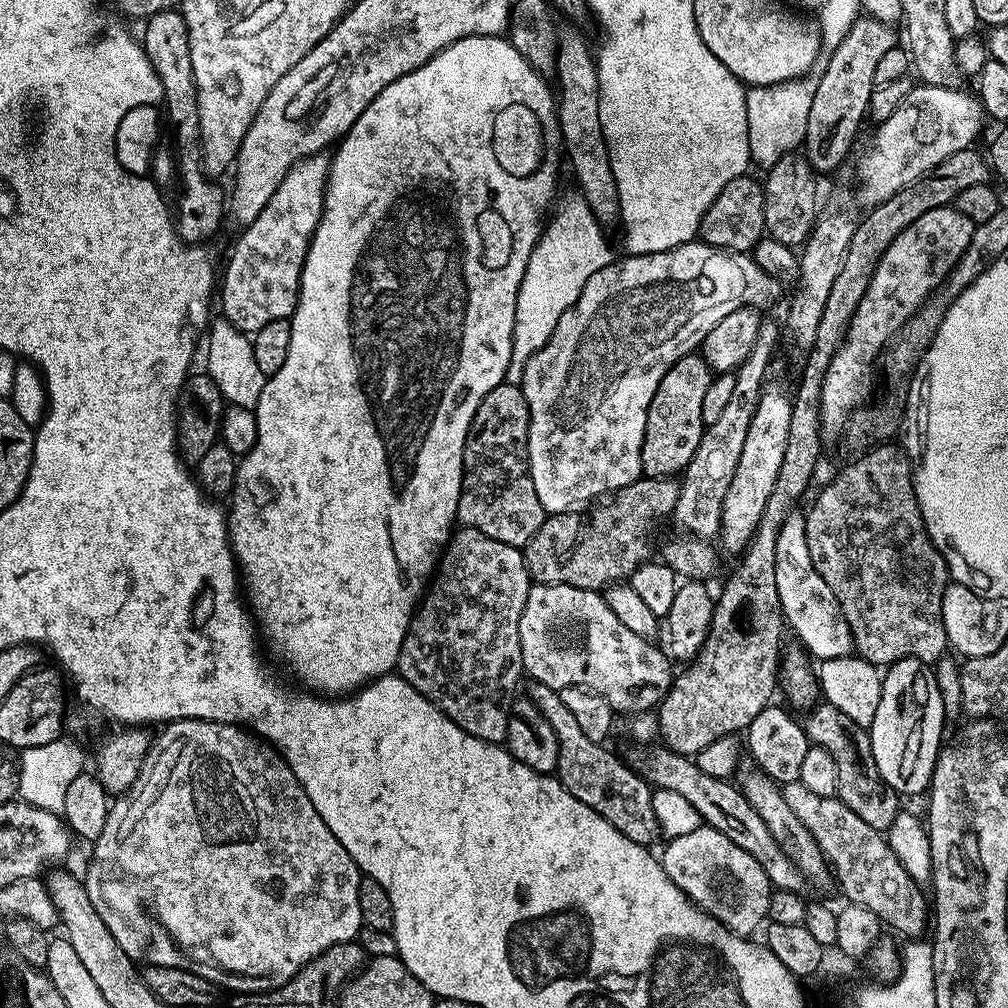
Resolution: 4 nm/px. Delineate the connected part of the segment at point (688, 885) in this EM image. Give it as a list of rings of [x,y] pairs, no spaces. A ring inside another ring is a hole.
[[[707,826],[690,830],[690,834],[673,836],[667,843],[664,856],[662,855],[662,863],[670,882],[674,882],[674,886],[678,886],[678,890],[686,893],[703,912],[710,913],[719,924],[725,924],[737,936],[745,938],[751,937],[752,931],[760,923],[763,925],[768,920],[768,907],[774,889],[766,878],[766,870],[762,870],[762,866],[758,866],[758,862],[750,854],[746,854],[742,846],[734,846],[734,842],[726,838],[726,834]]]

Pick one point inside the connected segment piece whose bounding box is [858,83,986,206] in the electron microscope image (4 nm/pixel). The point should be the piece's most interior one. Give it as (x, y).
(933, 122)

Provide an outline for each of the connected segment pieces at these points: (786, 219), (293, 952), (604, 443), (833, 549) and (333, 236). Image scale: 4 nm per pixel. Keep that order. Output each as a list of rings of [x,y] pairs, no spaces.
[[[799,151],[789,152],[773,163],[763,177],[764,186],[764,231],[782,242],[787,248],[795,249],[803,245],[816,227],[818,204],[816,208],[817,173],[813,172],[807,156]]]
[[[173,720],[165,723],[160,730],[160,737],[157,735],[153,739],[148,757],[132,784],[132,800],[116,798],[111,801],[106,826],[102,826],[102,830],[94,836],[96,845],[92,848],[88,873],[82,876],[90,902],[94,902],[94,910],[98,910],[102,922],[106,922],[110,934],[114,934],[118,946],[126,950],[128,957],[144,966],[157,964],[189,968],[209,977],[221,989],[233,988],[233,993],[243,994],[281,988],[294,978],[294,974],[298,974],[298,970],[302,970],[302,966],[318,954],[330,950],[330,946],[355,941],[361,935],[364,922],[362,910],[358,910],[358,886],[362,879],[360,867],[346,846],[334,838],[330,826],[322,822],[322,814],[314,810],[310,794],[306,794],[302,782],[298,782],[294,770],[290,770],[283,756],[267,740],[234,724],[219,724],[213,720]]]
[[[703,242],[683,244],[654,254],[641,256],[628,254],[625,257],[625,260],[613,259],[612,263],[602,266],[602,270],[590,274],[590,282],[582,286],[582,294],[578,294],[578,302],[574,302],[574,306],[570,306],[566,314],[558,318],[558,326],[554,326],[554,334],[550,334],[546,346],[542,346],[542,350],[538,350],[538,354],[534,354],[530,362],[526,362],[526,370],[519,383],[528,403],[528,465],[530,474],[534,478],[534,490],[538,494],[538,502],[542,502],[545,513],[548,514],[583,509],[641,479],[642,442],[646,430],[648,407],[658,390],[658,382],[662,382],[666,370],[670,370],[670,366],[674,366],[674,362],[678,362],[683,356],[693,355],[703,345],[706,334],[710,334],[710,330],[714,330],[714,326],[718,326],[722,318],[734,314],[734,310],[745,305],[761,306],[760,304],[768,304],[771,300],[776,300],[782,288],[781,281],[774,276],[767,276],[756,265],[751,255],[743,252],[727,252]]]
[[[880,442],[869,450],[865,456],[857,458],[853,464],[848,464],[836,477],[833,475],[827,481],[828,485],[816,496],[812,509],[806,512],[806,542],[810,546],[810,558],[814,558],[814,566],[819,572],[830,574],[830,583],[834,590],[834,598],[838,598],[838,606],[842,606],[842,614],[852,631],[852,642],[855,651],[863,660],[869,660],[877,666],[887,666],[902,658],[918,658],[925,662],[935,662],[949,651],[950,645],[946,634],[946,626],[943,625],[942,598],[943,592],[950,583],[948,575],[948,563],[944,561],[943,554],[932,544],[932,536],[928,532],[926,523],[914,494],[912,478],[914,465],[905,449],[896,442]]]
[[[503,35],[462,38],[443,48],[434,58],[430,58],[410,74],[402,74],[402,78],[390,82],[390,86],[386,86],[382,94],[378,94],[378,98],[374,98],[374,102],[370,102],[370,106],[362,110],[362,114],[356,119],[352,129],[335,145],[336,153],[331,153],[328,183],[324,185],[324,212],[320,216],[320,224],[308,247],[308,257],[304,260],[300,275],[300,297],[296,303],[296,310],[290,317],[292,321],[290,354],[286,354],[286,362],[282,362],[282,367],[274,375],[267,377],[265,388],[262,390],[261,397],[258,398],[254,409],[258,422],[258,438],[255,446],[239,461],[235,485],[230,492],[232,512],[230,508],[230,519],[228,520],[228,535],[232,541],[232,553],[236,555],[237,565],[242,573],[242,584],[246,589],[246,600],[254,613],[259,631],[263,639],[265,636],[276,647],[277,654],[288,663],[289,670],[296,675],[295,683],[313,694],[323,694],[328,698],[336,698],[341,694],[352,694],[364,685],[371,684],[378,677],[389,675],[396,668],[404,635],[408,633],[408,628],[412,624],[418,601],[425,595],[426,585],[433,573],[437,571],[438,561],[450,543],[454,525],[457,523],[456,511],[458,510],[460,487],[464,481],[464,447],[468,431],[482,398],[486,398],[486,394],[490,394],[494,386],[505,383],[508,375],[518,290],[522,286],[522,278],[526,274],[530,254],[536,243],[540,241],[542,225],[549,215],[548,207],[551,206],[552,195],[556,192],[556,179],[560,176],[562,141],[558,100],[553,89],[551,92],[544,80],[547,79],[541,73],[534,71],[530,62],[526,62],[526,58],[522,58],[522,54],[514,47],[511,39]]]

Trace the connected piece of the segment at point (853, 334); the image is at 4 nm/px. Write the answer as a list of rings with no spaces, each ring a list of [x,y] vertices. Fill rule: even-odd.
[[[955,207],[935,208],[906,226],[906,230],[890,242],[890,248],[882,254],[878,270],[874,270],[870,286],[851,319],[847,338],[836,351],[823,380],[820,429],[827,441],[845,433],[852,413],[867,401],[872,388],[872,368],[874,372],[874,365],[884,349],[959,262],[970,246],[975,229],[972,220]]]

